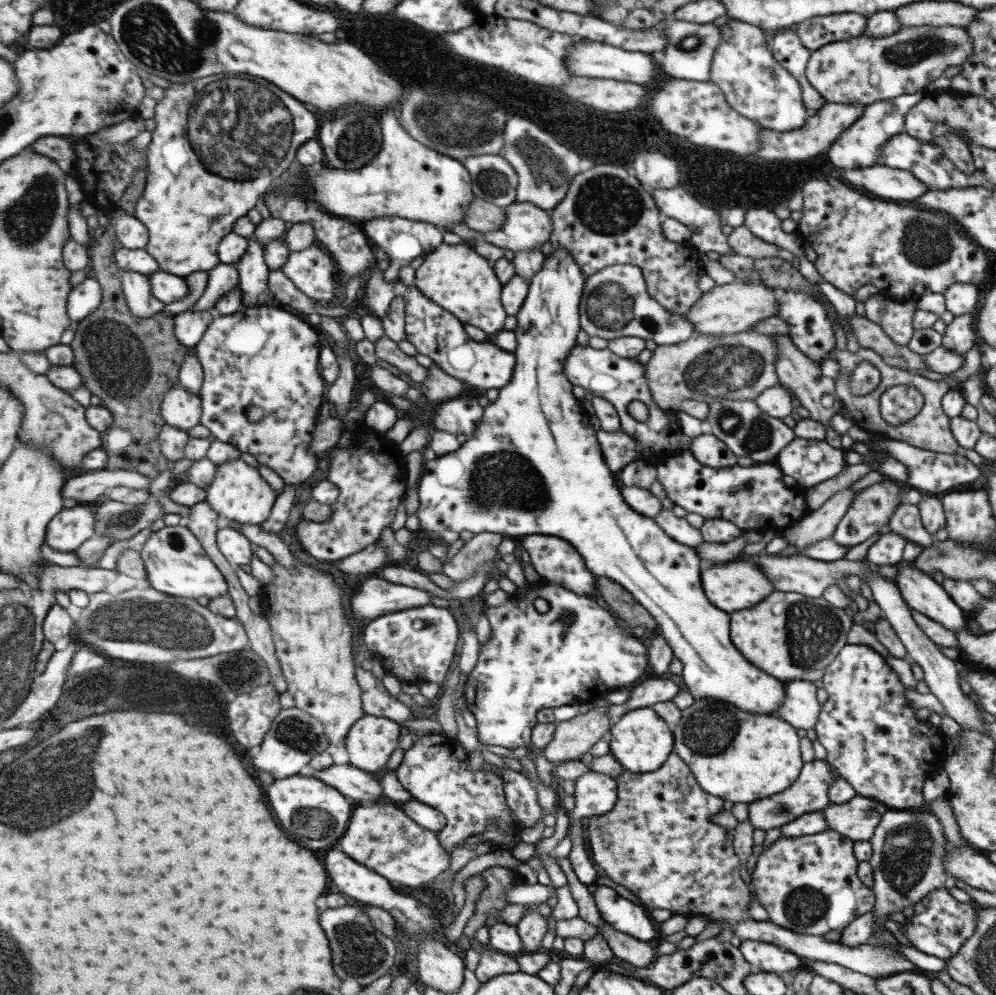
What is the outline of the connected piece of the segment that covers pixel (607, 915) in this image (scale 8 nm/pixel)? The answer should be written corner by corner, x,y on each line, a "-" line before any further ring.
596,883
595,886
591,896
603,921
608,922
616,931
641,942
648,942
655,936
655,926
647,908
620,897
610,887

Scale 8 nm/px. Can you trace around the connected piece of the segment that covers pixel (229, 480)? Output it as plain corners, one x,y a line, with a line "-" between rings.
233,459
219,465
214,483
208,488
207,502
227,520
260,525
269,519
278,494
254,467
242,459

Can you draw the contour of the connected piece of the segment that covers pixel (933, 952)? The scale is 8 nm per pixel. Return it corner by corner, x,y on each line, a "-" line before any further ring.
947,886
936,888
924,896
922,900
913,905
913,912
911,919
905,917
907,920
905,927
897,924
891,925
894,934
915,950
944,961
951,958
975,930
976,905
971,901
955,900
955,897
949,894

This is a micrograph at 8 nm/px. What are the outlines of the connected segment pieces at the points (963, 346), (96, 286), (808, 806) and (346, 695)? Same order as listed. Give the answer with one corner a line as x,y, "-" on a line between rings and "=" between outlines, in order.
969,314
953,317
944,330
941,340
941,347
949,349
955,354
964,354
971,349
977,340
973,332
973,318
=
93,275
73,287
68,301
68,313
74,327
101,306
103,297
102,284
=
812,759
802,764
801,772
798,774
795,784
791,784
791,788
783,790
781,794
775,796
767,796
763,800
749,803
747,808
749,822
752,827
764,830
779,828
782,824
787,824
795,820
798,816
813,811
821,811
828,806
829,785
836,779
837,774
833,772
832,766
825,760
=
275,560
275,566
271,567
274,574
274,580
264,586
264,593
261,594
262,614
267,618
272,626
273,638
275,641
276,656
283,669
283,674
288,682
288,692
295,700
295,706
305,712
311,713
317,720
320,720
325,727
326,737
330,744
346,744
347,735
350,734
351,727
357,724
365,716
365,704
362,699
363,690
358,681
355,668
355,656
353,656
353,626
349,620
349,611
345,606
345,590
335,582
331,574
323,574
321,570
303,566
296,563
296,568
285,568
280,562

